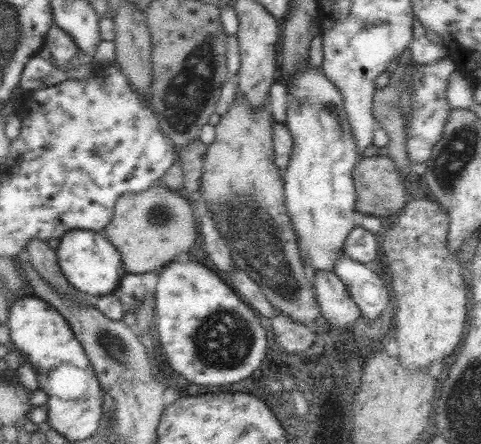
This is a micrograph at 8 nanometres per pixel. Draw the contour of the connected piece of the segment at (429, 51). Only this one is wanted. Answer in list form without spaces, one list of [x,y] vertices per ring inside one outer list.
[[[417,17],[413,18],[413,37],[408,45],[411,49],[412,63],[432,63],[449,57],[449,48],[445,43],[434,43]]]

